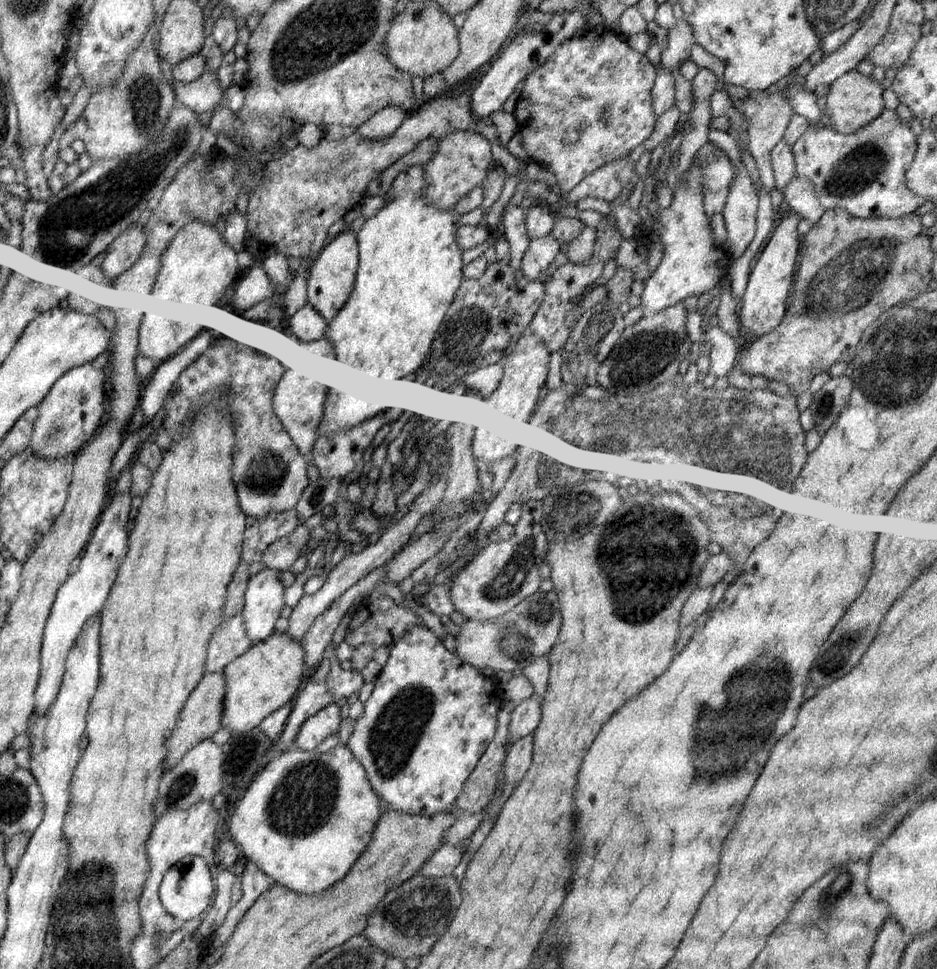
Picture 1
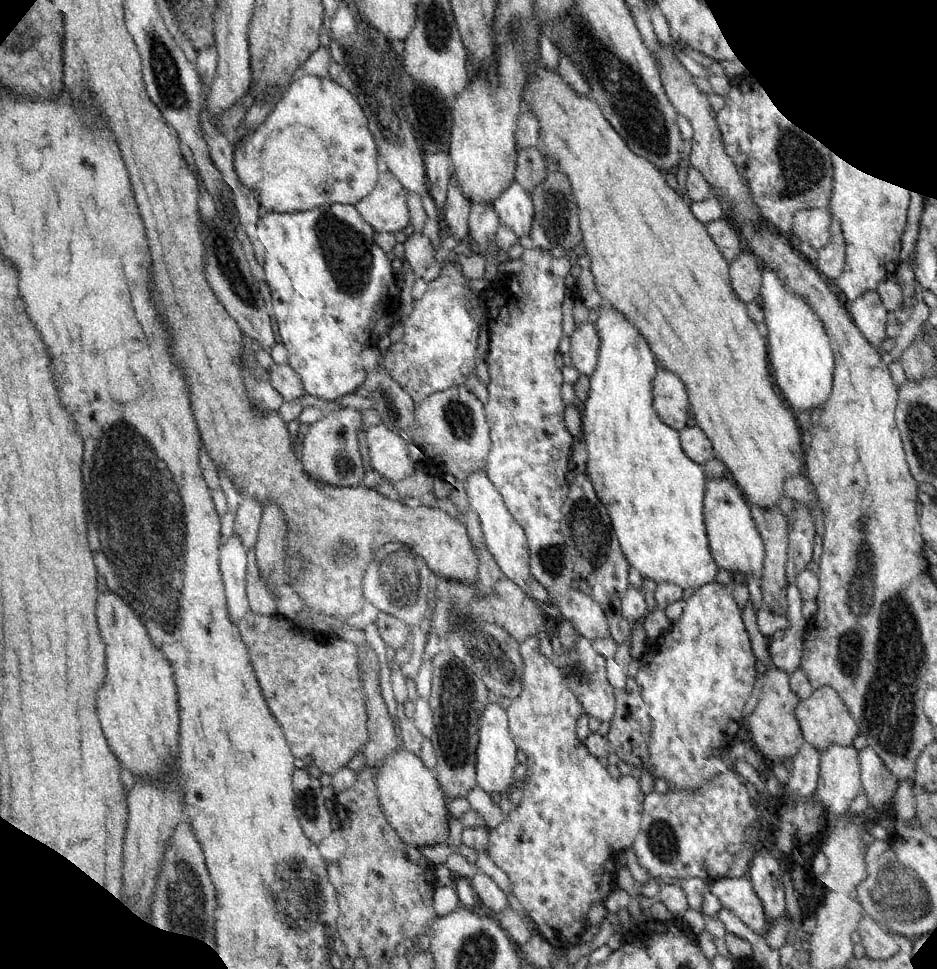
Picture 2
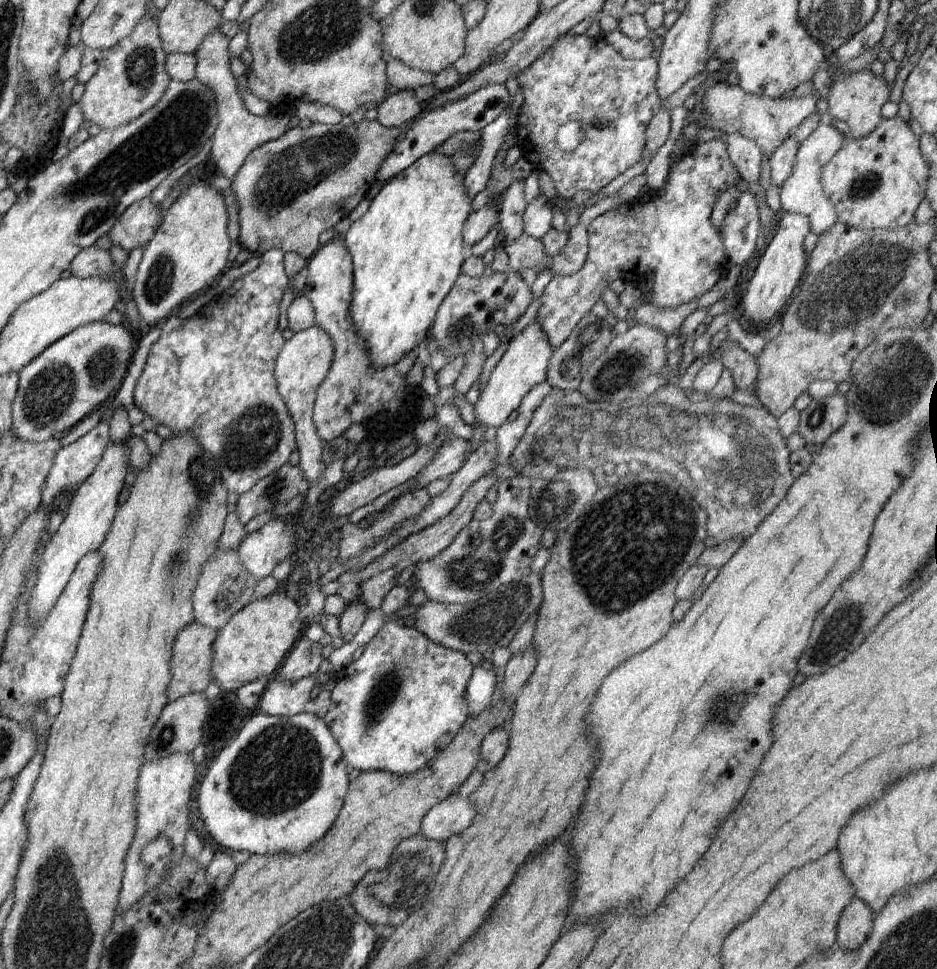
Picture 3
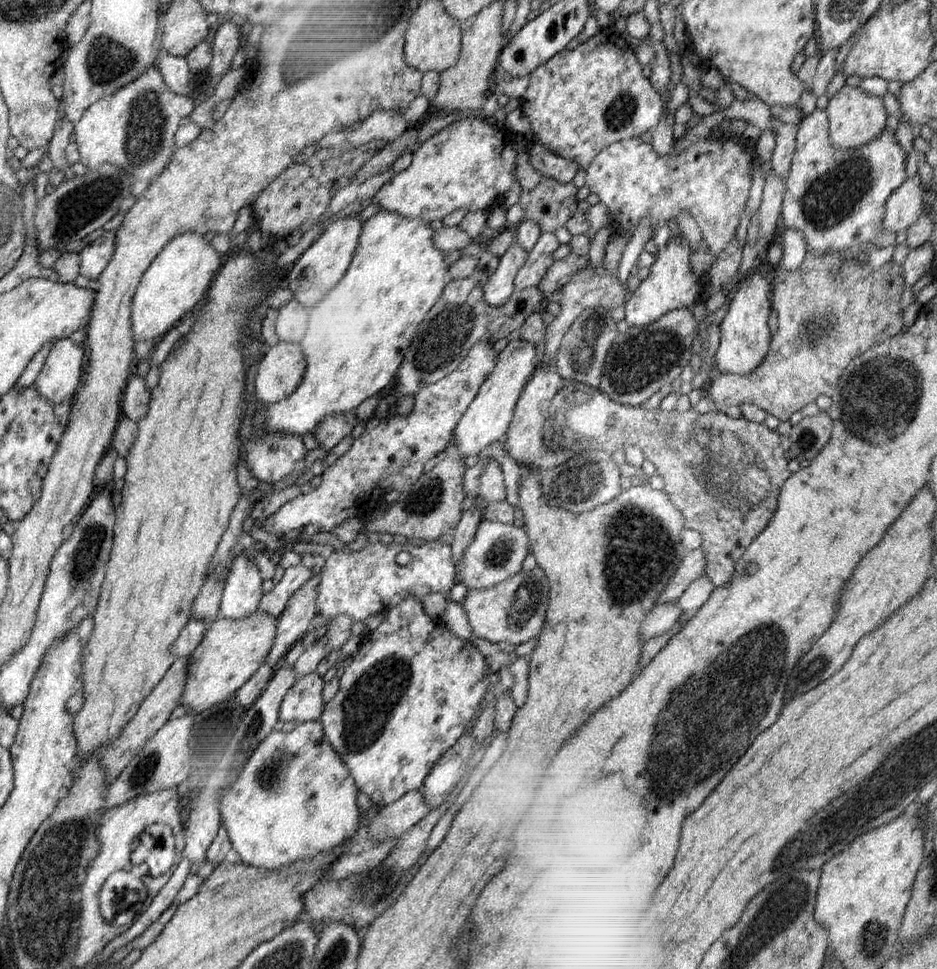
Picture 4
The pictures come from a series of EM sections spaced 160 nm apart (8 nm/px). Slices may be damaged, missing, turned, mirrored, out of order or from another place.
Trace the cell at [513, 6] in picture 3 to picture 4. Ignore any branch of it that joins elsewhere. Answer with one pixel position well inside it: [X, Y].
[468, 86]

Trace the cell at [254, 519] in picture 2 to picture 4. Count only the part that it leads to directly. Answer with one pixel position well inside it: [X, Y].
[659, 621]

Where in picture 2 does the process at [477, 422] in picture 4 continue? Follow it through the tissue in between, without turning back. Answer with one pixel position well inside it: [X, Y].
[503, 541]

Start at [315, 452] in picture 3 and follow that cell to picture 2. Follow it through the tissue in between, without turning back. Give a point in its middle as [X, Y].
[669, 397]

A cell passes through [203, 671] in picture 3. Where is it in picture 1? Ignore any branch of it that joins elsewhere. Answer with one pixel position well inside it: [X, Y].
[201, 718]

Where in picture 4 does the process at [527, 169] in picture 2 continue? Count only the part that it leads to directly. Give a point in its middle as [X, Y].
[207, 607]

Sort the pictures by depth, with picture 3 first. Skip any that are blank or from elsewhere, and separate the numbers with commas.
3, 1, 4, 2

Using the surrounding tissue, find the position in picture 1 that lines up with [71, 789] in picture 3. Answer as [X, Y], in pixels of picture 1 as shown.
[98, 828]

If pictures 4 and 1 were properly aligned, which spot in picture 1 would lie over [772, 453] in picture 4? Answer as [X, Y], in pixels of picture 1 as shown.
[788, 427]

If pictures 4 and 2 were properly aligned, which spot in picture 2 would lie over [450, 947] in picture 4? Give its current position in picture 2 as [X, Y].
[122, 191]

